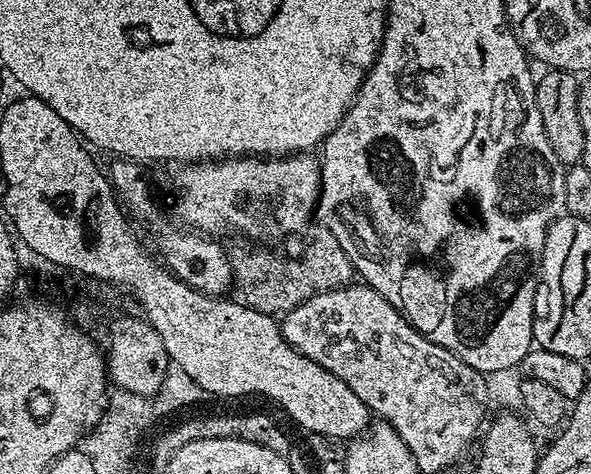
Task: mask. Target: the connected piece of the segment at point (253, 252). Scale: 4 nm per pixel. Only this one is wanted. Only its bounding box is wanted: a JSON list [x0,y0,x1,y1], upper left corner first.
[227,230,354,317]

